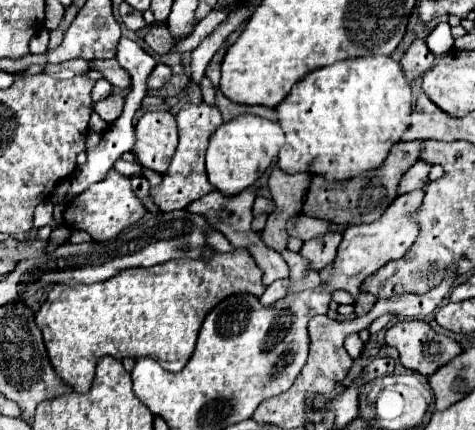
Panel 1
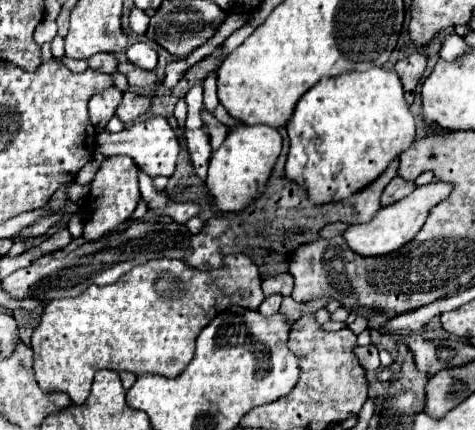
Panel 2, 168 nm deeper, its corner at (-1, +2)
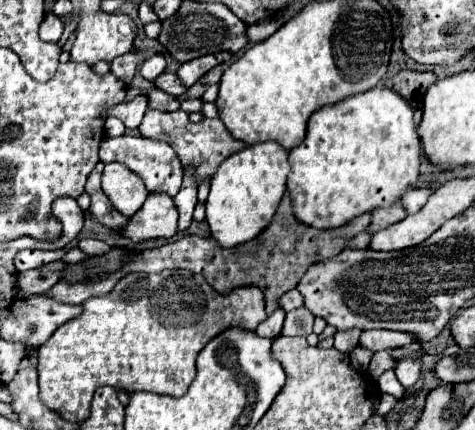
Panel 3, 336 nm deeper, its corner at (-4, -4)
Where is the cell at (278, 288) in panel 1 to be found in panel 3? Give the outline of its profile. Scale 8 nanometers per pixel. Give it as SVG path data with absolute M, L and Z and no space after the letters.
M276 310L272 316L268 316L268 318L256 328L256 334L262 336L262 338L274 340L274 338L280 336L282 322L284 322L284 310Z

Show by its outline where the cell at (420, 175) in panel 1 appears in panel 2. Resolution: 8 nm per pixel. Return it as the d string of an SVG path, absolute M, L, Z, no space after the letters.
M395 176L395 178L387 184L387 188L385 188L383 196L381 196L381 202L383 202L383 206L393 204L393 202L397 202L397 200L409 196L415 188L417 188L415 182L405 180L405 178L401 178L401 176Z

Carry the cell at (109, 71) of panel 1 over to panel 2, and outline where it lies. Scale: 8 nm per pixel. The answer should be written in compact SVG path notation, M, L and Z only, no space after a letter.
M119 62L117 72L121 72L121 74L127 78L127 82L129 82L131 88L135 88L135 86L137 86L137 88L141 88L141 86L149 86L149 84L153 84L153 82L157 80L155 72L141 70L141 68L137 68L137 66L129 64L129 62Z

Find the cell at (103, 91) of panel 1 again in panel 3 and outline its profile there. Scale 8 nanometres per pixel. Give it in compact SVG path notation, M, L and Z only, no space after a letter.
M138 96L136 100L132 100L128 104L122 102L122 104L114 106L112 110L108 110L108 114L120 118L126 128L138 128L140 122L142 122L142 116L146 112L146 106L148 106L146 96Z

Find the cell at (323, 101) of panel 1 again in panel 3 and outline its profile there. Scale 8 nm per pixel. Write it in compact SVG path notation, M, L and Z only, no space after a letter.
M376 86L336 106L324 106L310 116L306 140L290 152L292 214L302 224L328 230L376 208L388 208L418 180L420 154L412 108L396 92Z

